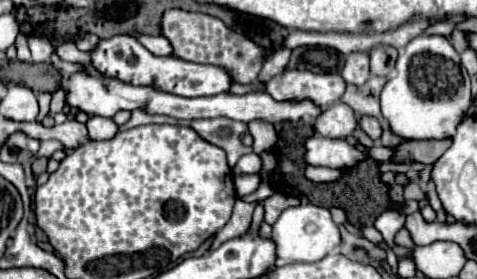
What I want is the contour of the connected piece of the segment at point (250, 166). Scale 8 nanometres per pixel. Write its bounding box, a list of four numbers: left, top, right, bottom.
[232,153,262,175]

